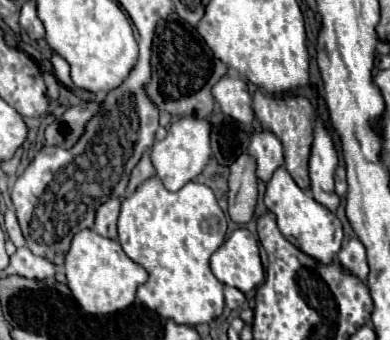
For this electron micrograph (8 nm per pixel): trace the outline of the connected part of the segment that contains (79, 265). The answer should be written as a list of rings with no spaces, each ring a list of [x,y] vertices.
[[[83,229],[73,237],[65,255],[65,275],[77,303],[93,315],[109,315],[127,309],[135,299],[137,287],[147,281],[147,271],[131,261],[115,239],[101,237],[93,229]]]

